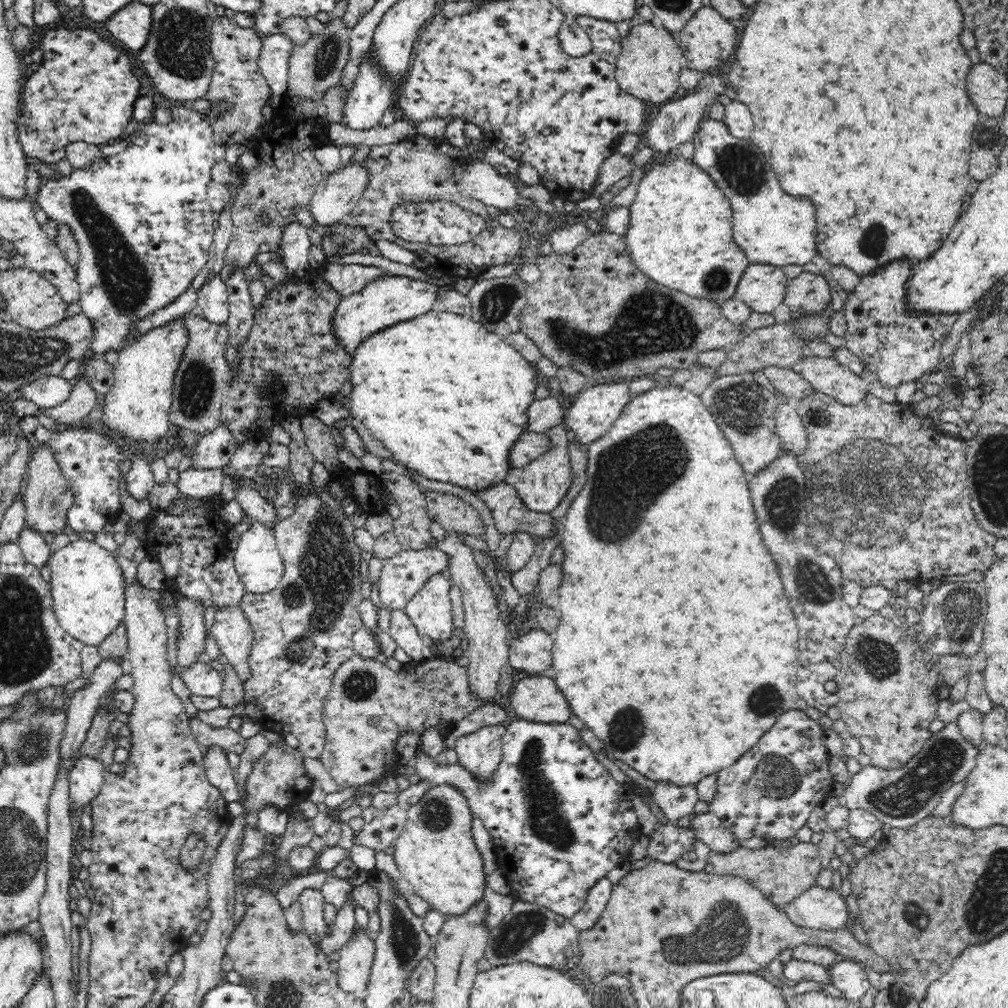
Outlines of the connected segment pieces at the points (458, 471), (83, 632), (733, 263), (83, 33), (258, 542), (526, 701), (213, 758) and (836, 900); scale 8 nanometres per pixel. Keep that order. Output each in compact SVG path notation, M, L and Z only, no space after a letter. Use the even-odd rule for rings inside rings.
M434 308L407 321L397 322L387 326L378 333L371 334L364 339L351 354L349 366L351 381L347 385L346 395L350 400L353 413L361 419L368 432L382 442L394 454L399 463L413 468L416 472L442 482L452 482L462 488L469 488L472 492L490 487L492 483L504 481L509 470L508 455L518 435L526 430L526 409L533 400L533 394L538 384L534 382L534 375L538 371L535 365L528 363L521 354L499 334L484 328L479 322L469 316L440 311Z
M78 539L60 547L49 563L53 611L58 624L85 645L102 644L124 616L125 577L117 557L94 541Z
M678 152L664 155L663 161L642 177L629 211L631 222L625 240L631 258L640 272L654 279L658 287L678 290L695 298L709 298L720 304L736 293L740 277L751 263L732 238L730 200L702 167Z
M54 28L44 36L42 50L45 57L38 65L35 74L27 78L23 85L20 98L21 112L18 118L20 143L24 154L30 158L37 158L38 162L56 162L65 157L66 145L71 142L84 141L88 144L100 146L107 144L126 134L128 122L133 120L135 100L139 96L140 80L136 78L130 60L112 44L100 40L98 34L92 30L64 30Z
M249 521L248 529L240 536L236 548L231 551L231 555L236 572L245 588L245 593L266 594L272 592L283 577L285 566L275 545L273 529L260 523L260 521Z
M536 675L522 679L510 692L512 710L530 722L566 723L574 714L552 677Z
M210 747L210 751L204 752L204 767L207 780L210 785L216 787L222 798L227 802L239 800L238 783L235 771L230 768L226 760L226 752L220 747Z
M816 884L809 886L792 902L785 905L785 912L790 920L798 926L830 932L846 927L848 916L850 916L850 909L848 909L846 900L847 898L834 887L824 888Z

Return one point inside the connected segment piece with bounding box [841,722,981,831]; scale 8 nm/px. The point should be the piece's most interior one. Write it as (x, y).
(900, 797)

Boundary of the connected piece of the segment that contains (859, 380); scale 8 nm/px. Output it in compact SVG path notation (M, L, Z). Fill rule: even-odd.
M811 355L803 363L805 370L802 375L814 386L816 392L830 395L847 405L860 402L868 393L868 380L850 371L834 357Z

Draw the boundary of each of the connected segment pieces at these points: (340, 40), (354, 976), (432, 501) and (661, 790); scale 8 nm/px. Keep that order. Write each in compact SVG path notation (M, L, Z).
M336 17L325 25L320 34L311 34L308 42L294 45L292 56L288 60L287 90L290 95L319 99L329 88L340 83L350 58L351 28L344 23L342 17Z
M358 929L338 950L338 954L335 975L340 990L351 995L365 990L375 955L373 938L364 929Z
M426 491L427 510L434 520L447 531L460 531L465 535L483 537L486 524L480 512L460 496L437 491Z
M656 782L651 796L671 823L692 814L699 800L697 784L677 786L672 782Z

